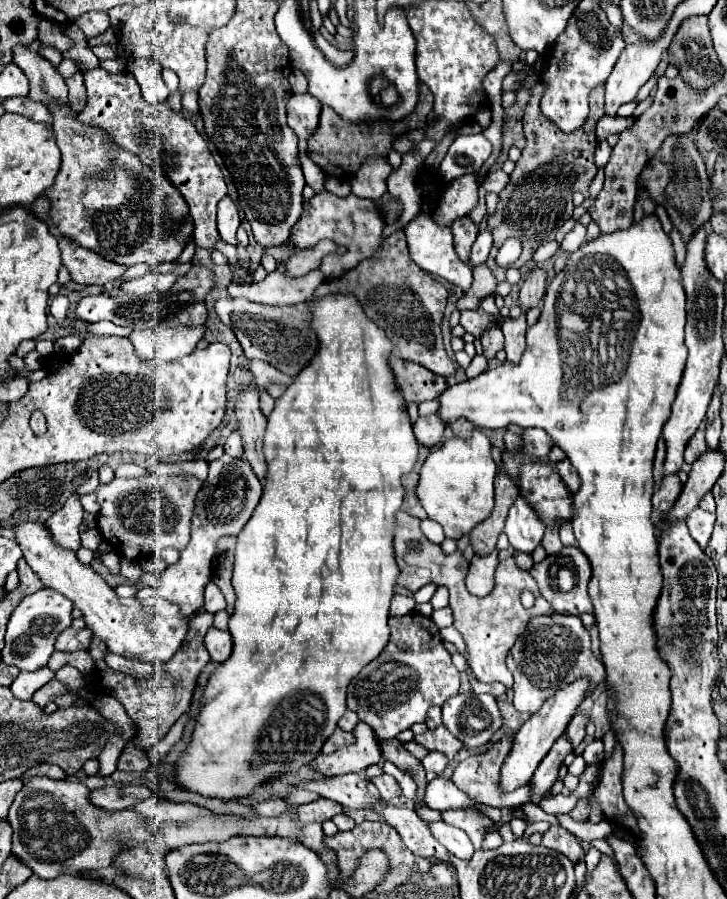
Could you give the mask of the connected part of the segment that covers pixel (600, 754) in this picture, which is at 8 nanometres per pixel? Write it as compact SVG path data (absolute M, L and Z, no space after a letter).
M594 740L594 742L590 742L590 744L584 748L582 756L584 756L584 760L586 760L588 764L602 762L602 760L604 760L604 746L602 746L602 740Z

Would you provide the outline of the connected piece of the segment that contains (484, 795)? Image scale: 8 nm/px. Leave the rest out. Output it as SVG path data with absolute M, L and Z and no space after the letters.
M504 736L500 742L492 744L490 750L466 758L464 762L460 762L460 764L454 768L452 782L454 782L468 798L472 798L472 800L476 800L478 804L484 804L484 806L492 806L492 808L520 808L520 806L528 804L528 802L530 802L530 784L526 784L524 788L518 788L518 790L514 790L514 792L502 792L502 790L498 788L500 766L502 766L502 760L508 756L510 744L512 744L512 736Z

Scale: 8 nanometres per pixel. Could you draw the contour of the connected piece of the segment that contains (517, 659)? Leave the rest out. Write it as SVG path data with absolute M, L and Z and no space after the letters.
M550 614L536 616L526 624L522 636L516 638L508 652L506 666L514 676L514 708L524 714L536 714L540 706L556 694L556 690L578 678L590 678L592 684L604 680L604 666L592 654L590 634L578 616Z

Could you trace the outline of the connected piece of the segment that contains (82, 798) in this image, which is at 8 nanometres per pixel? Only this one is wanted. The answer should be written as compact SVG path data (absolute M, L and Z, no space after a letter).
M32 776L24 782L22 790L16 794L14 802L8 810L8 822L12 826L12 856L22 860L38 878L50 880L60 874L76 874L86 868L106 868L110 866L112 856L126 844L134 844L134 840L142 840L146 836L146 828L142 828L142 814L118 810L106 812L98 810L88 802L88 788L82 782L72 780L52 780L46 776Z

